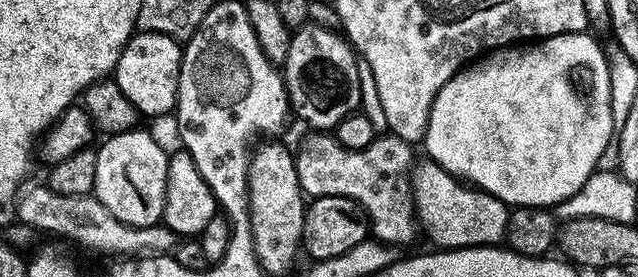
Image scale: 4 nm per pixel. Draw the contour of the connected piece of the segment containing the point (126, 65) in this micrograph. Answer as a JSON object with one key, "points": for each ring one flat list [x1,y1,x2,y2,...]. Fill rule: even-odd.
{"points":[[138,31,131,35,118,58,112,78,120,93,132,101,139,116,166,115,178,105,178,82,182,64,183,44,169,33]]}

